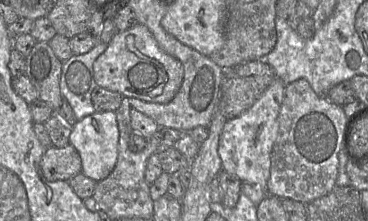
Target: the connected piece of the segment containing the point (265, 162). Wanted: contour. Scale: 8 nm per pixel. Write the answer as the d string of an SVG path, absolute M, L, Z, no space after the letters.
M276 77L251 108L240 116L227 120L223 127L218 146L222 170L235 175L242 183L267 185L285 86L283 81Z

